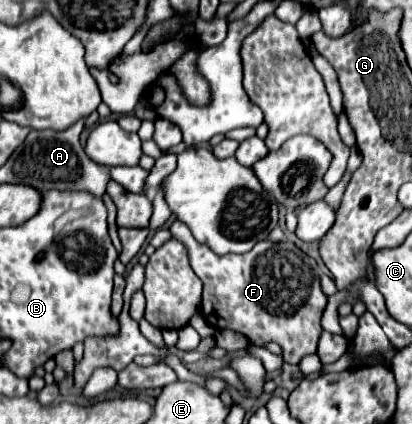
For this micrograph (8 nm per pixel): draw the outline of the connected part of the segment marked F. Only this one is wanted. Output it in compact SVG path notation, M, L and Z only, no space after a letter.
M175 220L169 230L189 250L191 268L203 282L201 314L205 316L205 320L213 328L241 332L255 346L263 346L265 342L277 342L283 348L285 362L289 362L289 364L299 364L303 356L309 356L309 354L317 352L317 342L319 342L319 336L323 332L321 314L325 310L327 296L323 294L323 290L319 286L319 268L317 268L317 262L311 256L307 256L303 250L299 250L289 240L279 242L279 244L275 244L271 240L263 240L247 254L217 256L215 252L211 252L209 246L199 244L193 238L193 234L189 232L189 228L185 224L181 224L179 220Z

